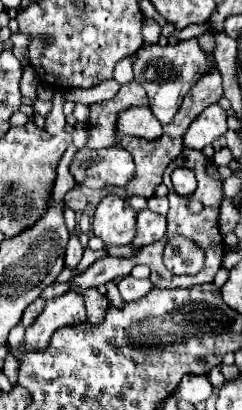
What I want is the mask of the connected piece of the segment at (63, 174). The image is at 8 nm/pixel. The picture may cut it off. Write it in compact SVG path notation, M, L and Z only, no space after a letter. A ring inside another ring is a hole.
M71 143L64 153L57 167L57 177L53 187L53 198L56 201L62 201L65 194L72 189L77 183L69 171L70 163L78 149Z

